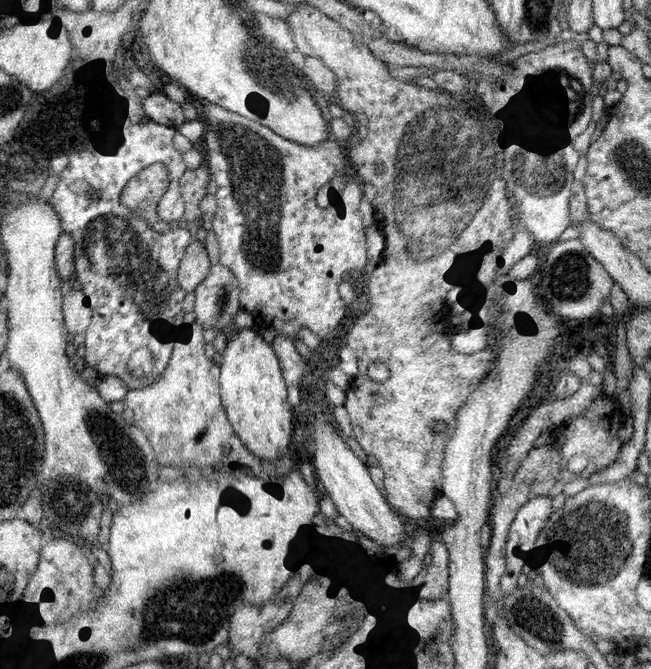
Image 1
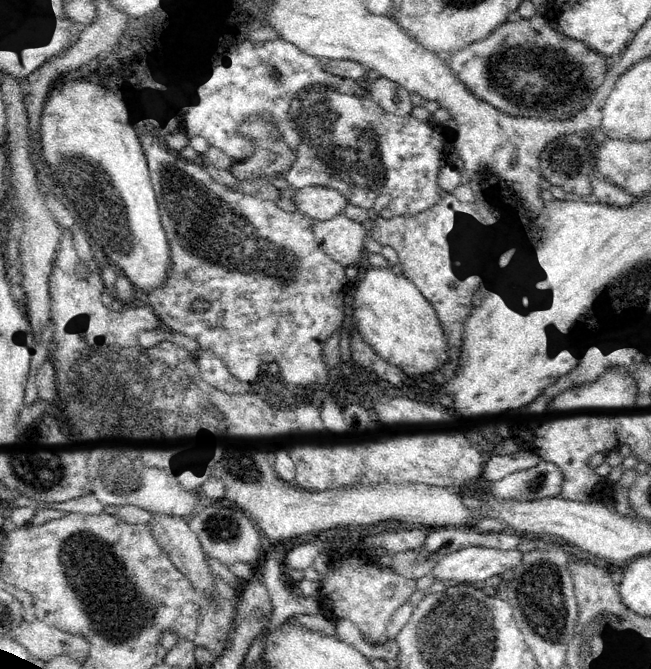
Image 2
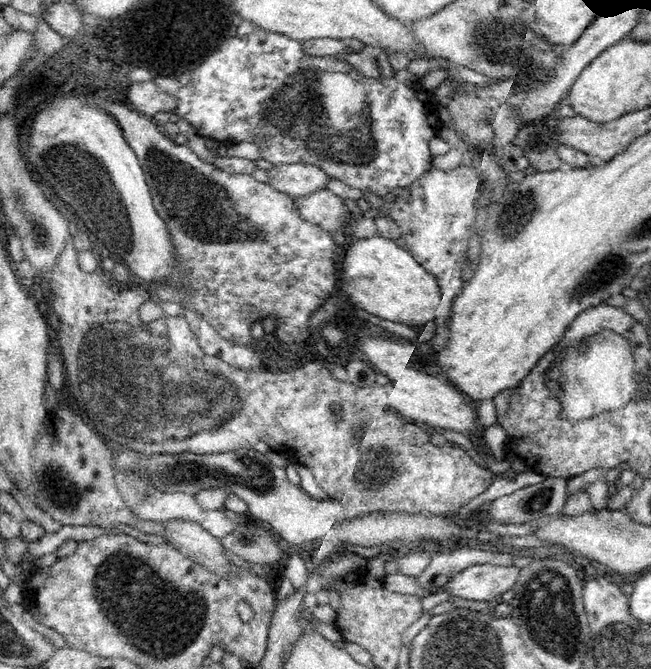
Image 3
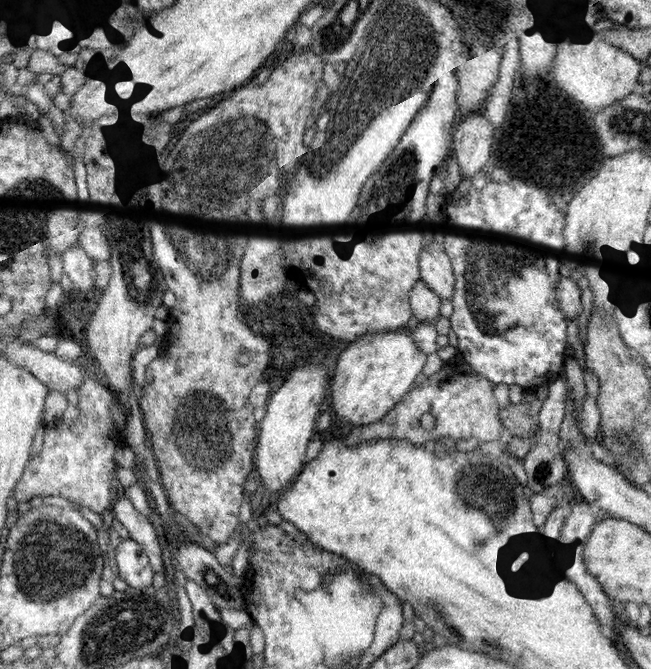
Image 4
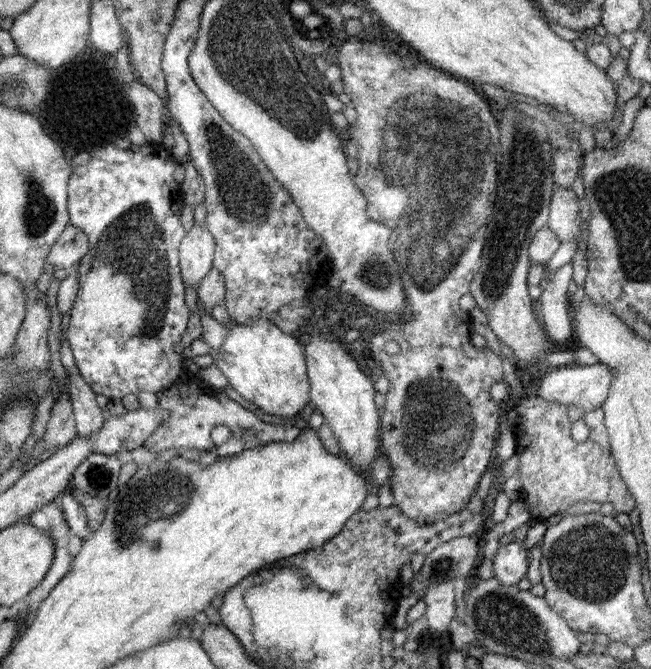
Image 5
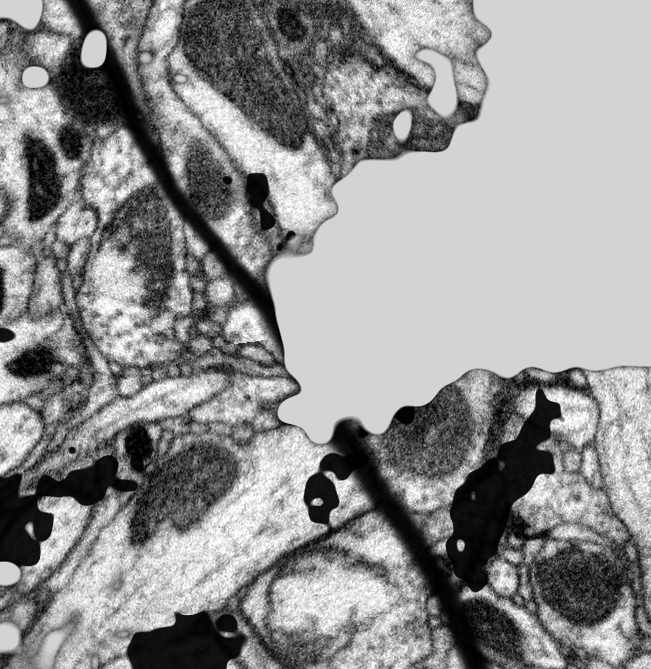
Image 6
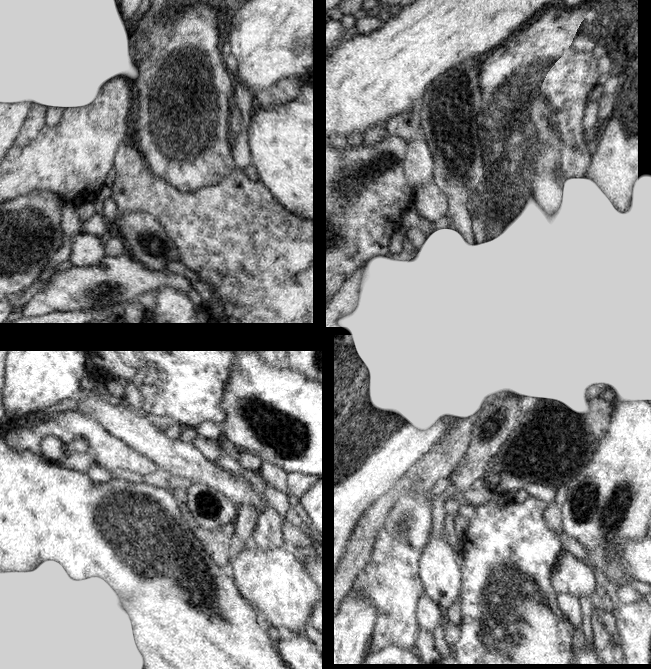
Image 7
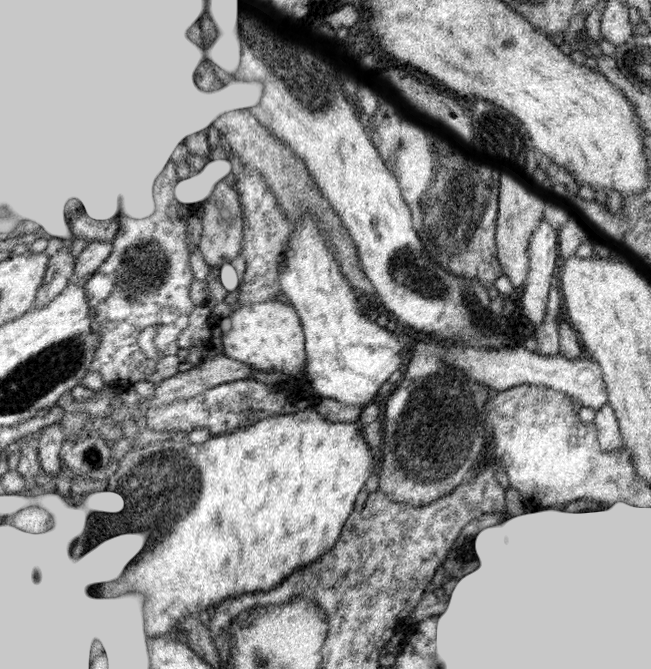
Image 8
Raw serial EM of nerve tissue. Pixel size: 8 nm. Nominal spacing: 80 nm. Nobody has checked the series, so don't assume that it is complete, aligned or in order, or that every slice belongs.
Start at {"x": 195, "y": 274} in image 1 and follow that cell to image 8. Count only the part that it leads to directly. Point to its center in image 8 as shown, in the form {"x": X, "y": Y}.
{"x": 222, "y": 241}

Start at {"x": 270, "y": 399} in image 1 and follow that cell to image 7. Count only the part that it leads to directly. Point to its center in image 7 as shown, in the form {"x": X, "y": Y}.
{"x": 42, "y": 367}

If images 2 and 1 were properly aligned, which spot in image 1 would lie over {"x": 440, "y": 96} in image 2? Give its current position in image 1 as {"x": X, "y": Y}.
{"x": 51, "y": 358}

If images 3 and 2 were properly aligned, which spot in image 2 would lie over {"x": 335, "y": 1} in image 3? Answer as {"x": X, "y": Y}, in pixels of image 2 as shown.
{"x": 352, "y": 24}

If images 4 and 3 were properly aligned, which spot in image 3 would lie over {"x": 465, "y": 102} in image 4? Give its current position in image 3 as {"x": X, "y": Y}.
{"x": 119, "y": 94}

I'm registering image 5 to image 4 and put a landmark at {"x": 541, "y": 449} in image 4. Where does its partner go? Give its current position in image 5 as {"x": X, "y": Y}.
{"x": 100, "y": 458}

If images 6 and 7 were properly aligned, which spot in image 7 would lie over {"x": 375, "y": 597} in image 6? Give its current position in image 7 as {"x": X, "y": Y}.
{"x": 296, "y": 304}

